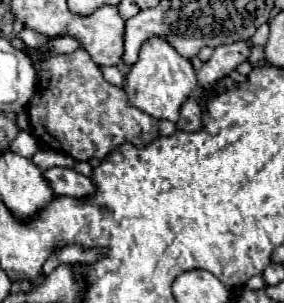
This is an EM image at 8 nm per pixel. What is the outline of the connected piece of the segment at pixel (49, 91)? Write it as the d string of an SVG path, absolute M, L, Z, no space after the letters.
M84 48L72 54L50 56L42 62L34 60L38 70L38 88L28 104L32 134L44 148L64 152L76 160L104 160L124 142L144 148L158 138L158 122L134 108L126 92L102 78L98 64Z

